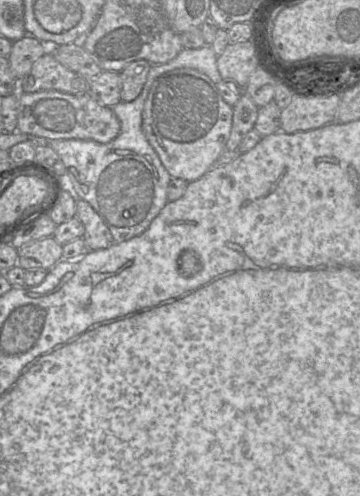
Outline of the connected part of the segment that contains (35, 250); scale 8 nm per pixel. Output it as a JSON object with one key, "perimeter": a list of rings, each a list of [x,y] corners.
{"perimeter":[[[45,237],[23,245],[18,250],[18,263],[21,268],[44,268],[50,269],[62,257],[62,246],[51,237]]]}

